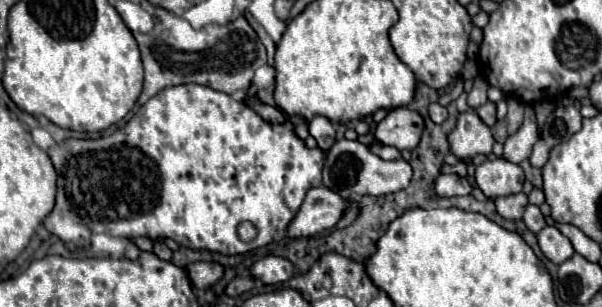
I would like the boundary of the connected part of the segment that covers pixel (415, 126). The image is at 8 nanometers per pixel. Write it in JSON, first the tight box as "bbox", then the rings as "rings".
{"bbox":[375,107,425,151],"rings":[[[407,107],[391,109],[375,127],[375,139],[381,145],[393,145],[399,151],[415,149],[425,129],[423,117]]]}

